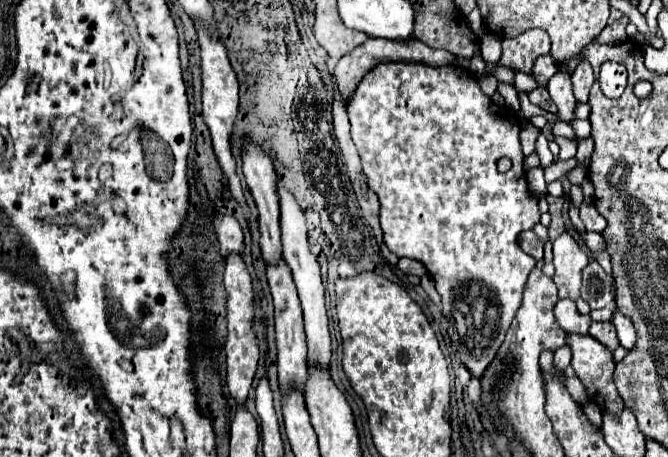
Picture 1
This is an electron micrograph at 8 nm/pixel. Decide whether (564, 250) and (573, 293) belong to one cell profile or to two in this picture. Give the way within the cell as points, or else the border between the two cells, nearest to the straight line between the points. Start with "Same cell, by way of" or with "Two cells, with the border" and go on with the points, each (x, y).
Same cell, by way of (568, 271)

